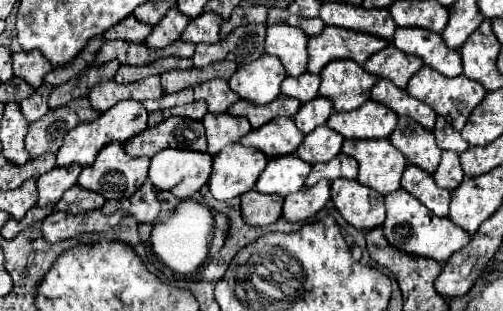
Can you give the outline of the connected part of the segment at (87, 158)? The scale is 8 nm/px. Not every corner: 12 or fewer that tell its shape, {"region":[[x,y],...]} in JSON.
{"region":[[118,102],[74,126],[56,164],[88,166],[112,140],[148,126],[142,102]]}

